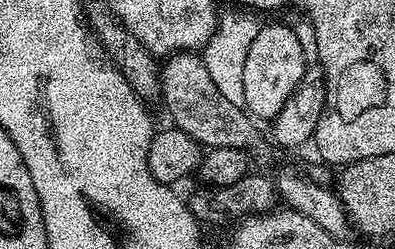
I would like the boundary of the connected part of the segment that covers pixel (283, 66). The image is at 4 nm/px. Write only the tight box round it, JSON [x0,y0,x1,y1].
[243,24,308,122]

